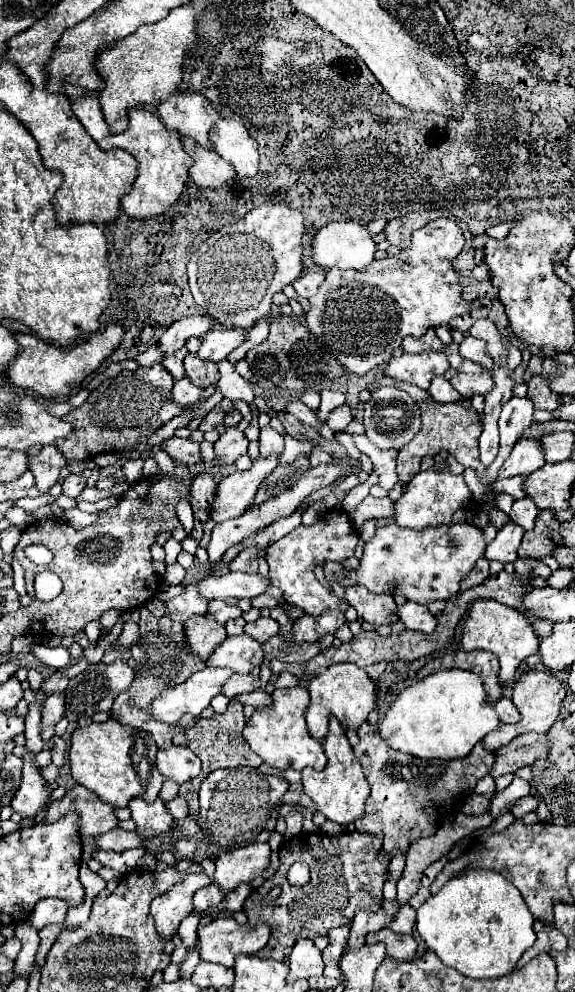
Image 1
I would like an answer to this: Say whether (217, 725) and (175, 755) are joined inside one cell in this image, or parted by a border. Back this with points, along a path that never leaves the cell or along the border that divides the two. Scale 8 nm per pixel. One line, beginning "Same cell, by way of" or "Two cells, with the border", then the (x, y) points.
Two cells, with the border (180, 785), (184, 784), (184, 782), (189, 782), (190, 780), (197, 778), (201, 774), (201, 760), (188, 747)

